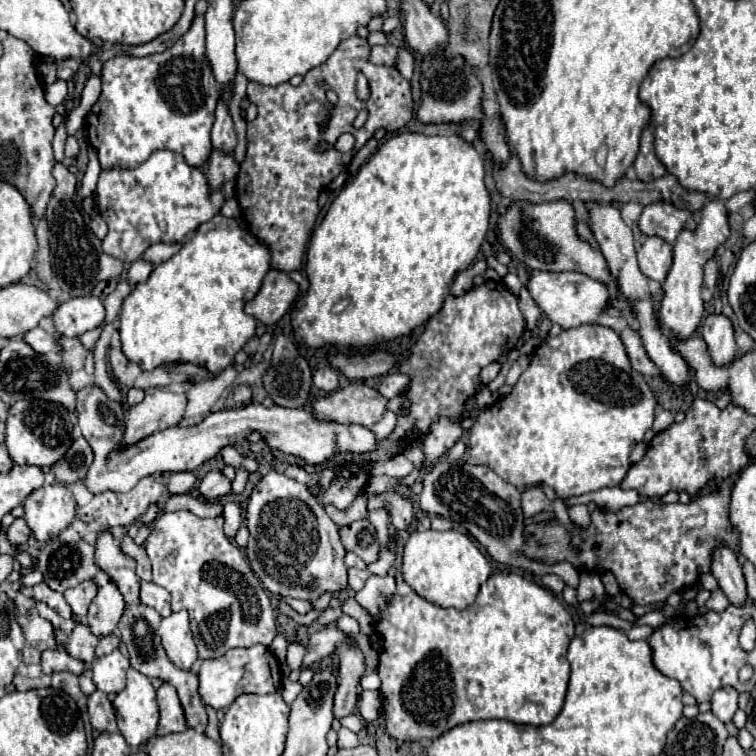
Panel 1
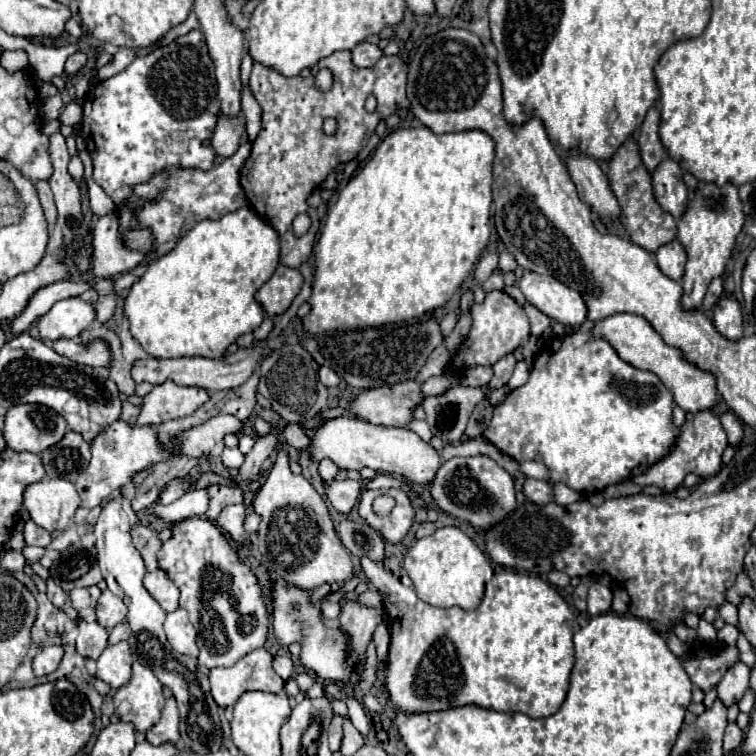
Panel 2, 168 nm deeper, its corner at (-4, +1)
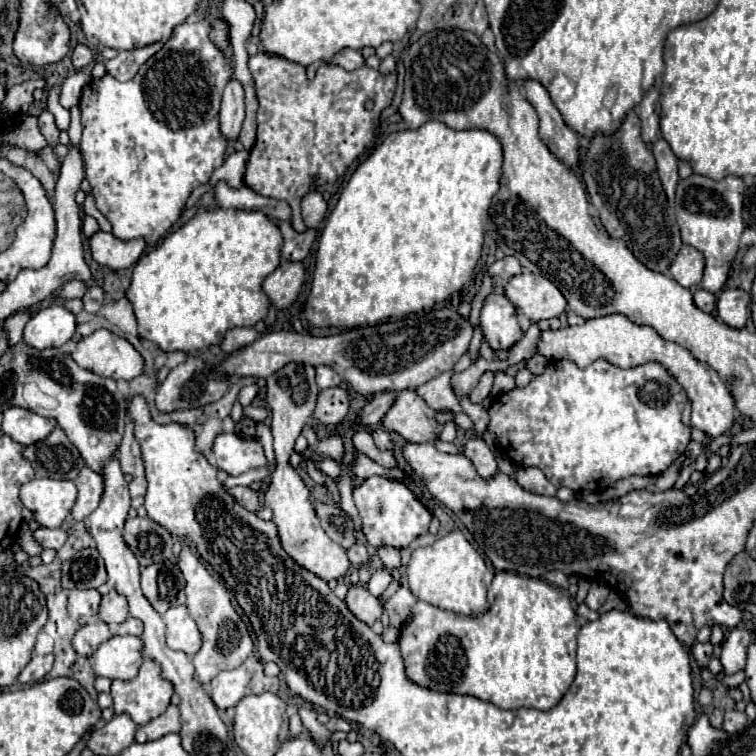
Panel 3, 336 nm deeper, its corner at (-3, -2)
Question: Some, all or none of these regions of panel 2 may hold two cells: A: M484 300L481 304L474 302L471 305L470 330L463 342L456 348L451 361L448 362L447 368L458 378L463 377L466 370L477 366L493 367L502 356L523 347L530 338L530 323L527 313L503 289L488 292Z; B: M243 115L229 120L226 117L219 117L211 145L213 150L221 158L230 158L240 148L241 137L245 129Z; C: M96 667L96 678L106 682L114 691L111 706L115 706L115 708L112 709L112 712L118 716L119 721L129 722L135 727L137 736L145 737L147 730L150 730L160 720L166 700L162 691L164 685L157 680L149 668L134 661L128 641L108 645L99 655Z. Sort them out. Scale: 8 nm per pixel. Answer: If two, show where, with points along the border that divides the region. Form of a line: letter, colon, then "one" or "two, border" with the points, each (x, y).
A: one
B: one
C: two, border (134, 661), (131, 665), (130, 680), (114, 691)

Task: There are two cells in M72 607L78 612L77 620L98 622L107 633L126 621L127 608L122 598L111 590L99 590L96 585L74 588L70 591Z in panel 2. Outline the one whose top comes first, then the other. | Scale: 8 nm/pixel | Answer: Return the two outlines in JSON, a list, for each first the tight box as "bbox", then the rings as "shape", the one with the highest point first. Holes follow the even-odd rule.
[{"bbox":[70,585,101,622],"shape":[[[96,585],[74,588],[70,591],[72,607],[78,612],[77,620],[96,622],[96,604],[101,591]]]},{"bbox":[96,589,127,633],"shape":[[[108,589],[101,591],[96,604],[96,621],[107,630],[107,633],[117,624],[126,621],[127,612],[122,598]]]}]

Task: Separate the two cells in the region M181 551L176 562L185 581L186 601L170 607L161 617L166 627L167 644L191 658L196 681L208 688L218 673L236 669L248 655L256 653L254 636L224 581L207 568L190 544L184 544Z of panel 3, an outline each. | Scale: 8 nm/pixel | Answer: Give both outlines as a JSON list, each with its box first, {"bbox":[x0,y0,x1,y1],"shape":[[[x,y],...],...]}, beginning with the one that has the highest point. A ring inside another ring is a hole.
[{"bbox":[176,544,256,688],"shape":[[[184,544],[181,551],[176,562],[185,581],[185,605],[203,639],[202,647],[191,660],[196,681],[208,688],[218,673],[236,669],[246,661],[248,655],[256,653],[254,636],[246,619],[236,607],[234,594],[227,589],[224,581],[207,568],[190,544]]]},{"bbox":[161,605,203,657],"shape":[[[186,605],[170,607],[161,617],[166,627],[167,644],[193,657],[202,647],[203,639]]]}]

